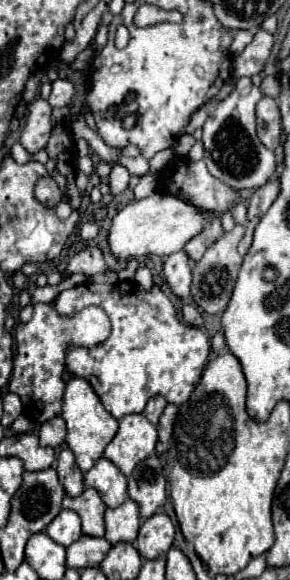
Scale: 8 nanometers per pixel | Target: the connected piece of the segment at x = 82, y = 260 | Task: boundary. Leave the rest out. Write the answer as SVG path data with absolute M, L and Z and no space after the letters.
M91 245L91 247L85 247L83 251L79 251L67 265L65 269L65 275L71 275L71 273L85 273L85 275L97 275L97 273L103 273L107 271L109 267L105 265L105 257L103 257L103 251L101 247L97 245Z

